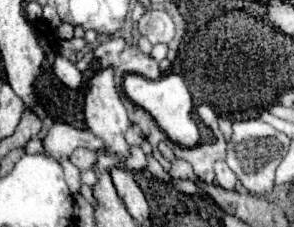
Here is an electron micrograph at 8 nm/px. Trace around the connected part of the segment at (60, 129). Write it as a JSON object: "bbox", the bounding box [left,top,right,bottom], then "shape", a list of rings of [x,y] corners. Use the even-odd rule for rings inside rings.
{"bbox":[44,122,104,174],"shape":[[[56,122],[48,130],[48,134],[44,138],[44,148],[52,156],[60,158],[62,164],[64,164],[64,172],[70,174],[70,160],[68,158],[70,158],[72,150],[76,150],[76,148],[88,148],[92,152],[100,152],[100,150],[104,150],[104,142],[98,140],[96,136],[92,136],[86,130],[76,130],[70,124]]]}

